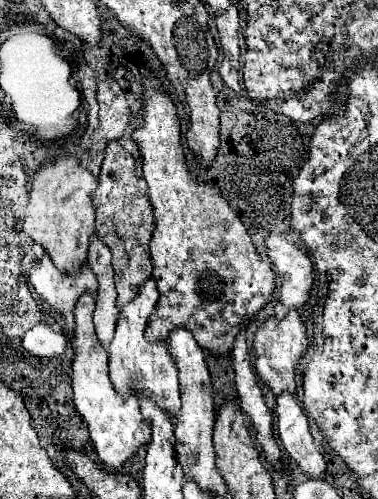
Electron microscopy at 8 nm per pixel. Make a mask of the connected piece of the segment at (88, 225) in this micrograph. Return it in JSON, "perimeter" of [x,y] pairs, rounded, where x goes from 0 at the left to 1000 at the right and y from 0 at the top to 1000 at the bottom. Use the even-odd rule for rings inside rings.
{"perimeter":[[[188,313],[114,329],[87,357],[77,409],[61,437],[61,465],[114,493],[161,545],[198,549],[230,521],[235,485],[251,465],[251,413],[241,409],[241,389],[251,377],[257,361]]]}

